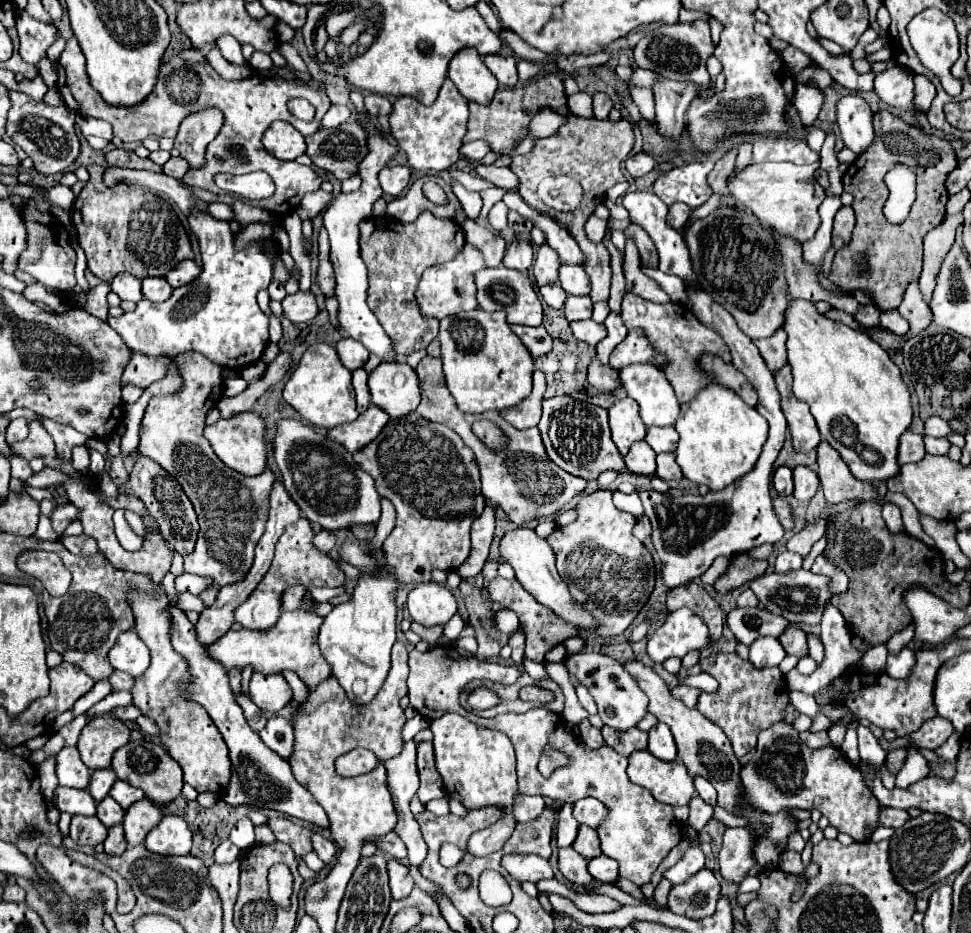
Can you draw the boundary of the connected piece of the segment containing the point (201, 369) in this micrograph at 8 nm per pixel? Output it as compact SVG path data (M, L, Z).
M192 351L180 353L176 359L182 389L170 397L152 397L142 419L138 451L164 465L164 469L182 485L196 509L200 533L194 553L184 557L186 573L212 577L216 585L224 587L244 579L252 567L254 547L262 537L268 519L268 495L274 483L274 473L266 469L262 475L246 477L232 471L216 457L202 431L208 409L216 407L222 397L220 365L208 361L202 353Z

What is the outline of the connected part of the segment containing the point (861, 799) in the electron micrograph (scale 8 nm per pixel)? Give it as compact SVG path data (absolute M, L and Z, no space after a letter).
M784 721L774 723L758 735L758 745L742 765L740 783L742 803L736 807L736 815L740 815L742 807L764 813L778 813L782 809L818 809L828 817L830 825L852 835L854 841L866 841L866 827L878 827L880 805L864 787L860 769L850 765L836 747L810 749L800 741L798 731Z

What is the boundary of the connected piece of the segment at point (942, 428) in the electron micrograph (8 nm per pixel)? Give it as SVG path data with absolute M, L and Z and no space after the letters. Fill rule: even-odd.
M928 417L924 421L924 435L932 435L932 437L946 437L952 429L948 427L948 423L942 417Z

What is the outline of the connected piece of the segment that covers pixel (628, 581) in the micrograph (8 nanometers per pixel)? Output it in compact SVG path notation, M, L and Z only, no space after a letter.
M608 489L594 491L592 495L582 497L578 501L576 509L578 509L576 521L570 525L564 525L564 527L556 527L548 537L548 543L556 553L558 573L564 581L568 581L568 587L570 587L570 593L574 595L574 599L584 601L584 605L596 617L596 621L600 625L594 633L596 637L622 635L630 627L630 623L636 619L640 609L648 603L648 599L654 591L656 563L652 559L652 553L632 535L632 527L636 525L636 517L630 513L622 513L614 507L612 491L608 491Z

